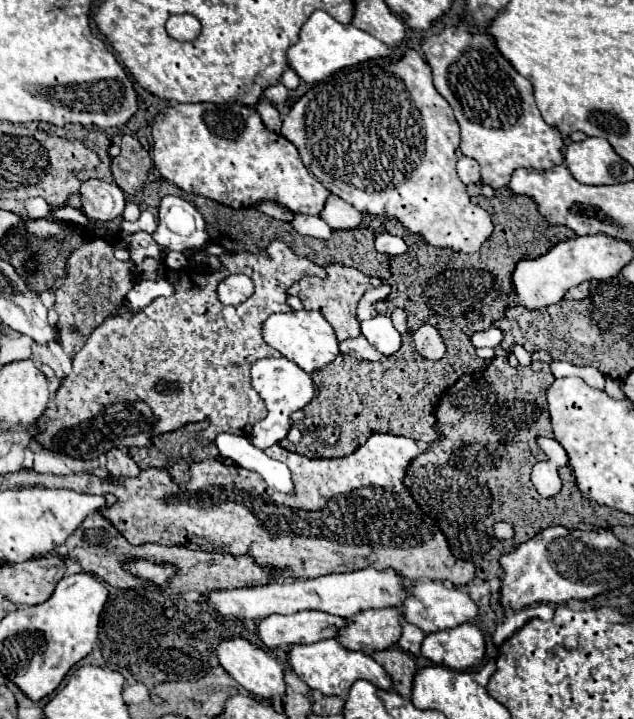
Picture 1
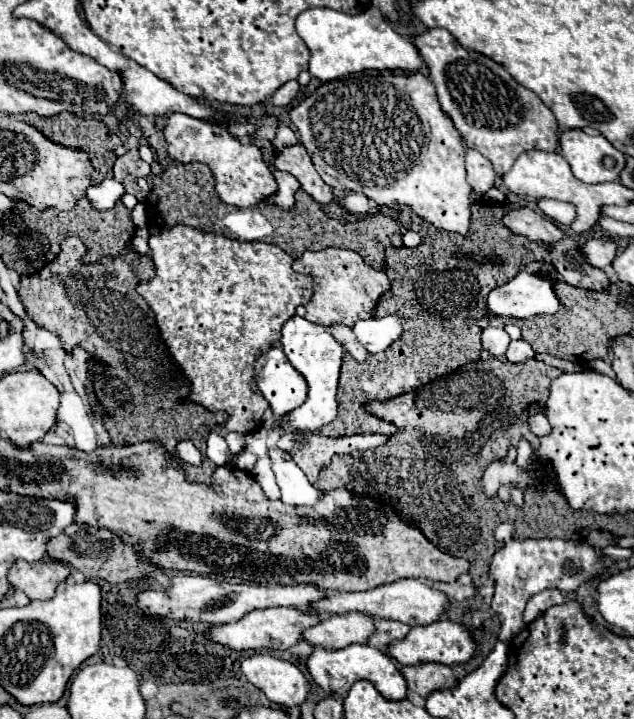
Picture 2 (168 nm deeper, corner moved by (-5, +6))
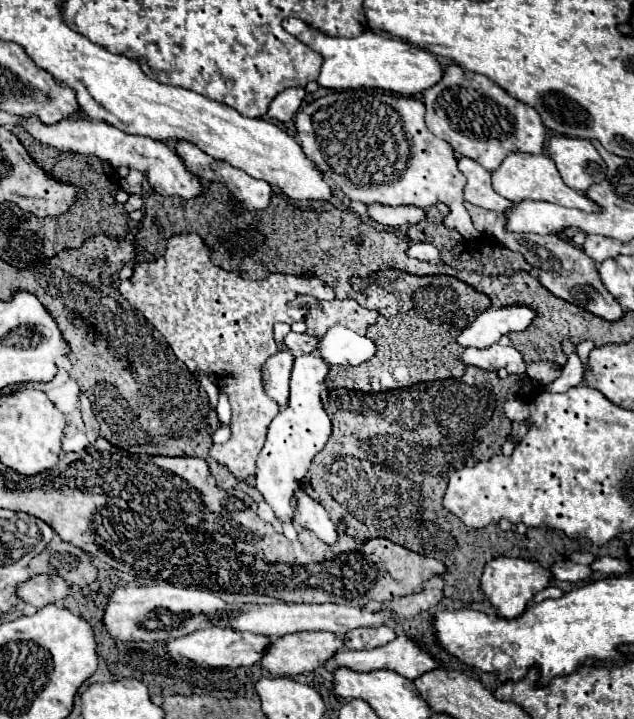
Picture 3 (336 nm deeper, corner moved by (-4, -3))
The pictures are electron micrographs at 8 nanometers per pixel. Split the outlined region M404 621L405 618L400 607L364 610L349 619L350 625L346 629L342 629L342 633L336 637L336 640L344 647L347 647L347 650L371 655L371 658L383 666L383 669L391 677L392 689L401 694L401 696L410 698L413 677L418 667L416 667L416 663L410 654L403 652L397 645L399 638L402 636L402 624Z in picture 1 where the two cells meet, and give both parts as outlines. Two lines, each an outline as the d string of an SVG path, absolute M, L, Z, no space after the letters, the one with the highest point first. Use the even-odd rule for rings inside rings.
M400 607L364 610L349 619L350 625L346 629L342 629L342 633L336 637L336 640L344 647L347 647L347 650L370 655L374 651L385 650L397 645L399 638L402 636L402 624L404 621L405 618Z
M394 645L381 651L374 651L371 658L378 662L391 677L392 689L403 697L410 698L413 687L413 677L418 669L416 663L407 652Z

